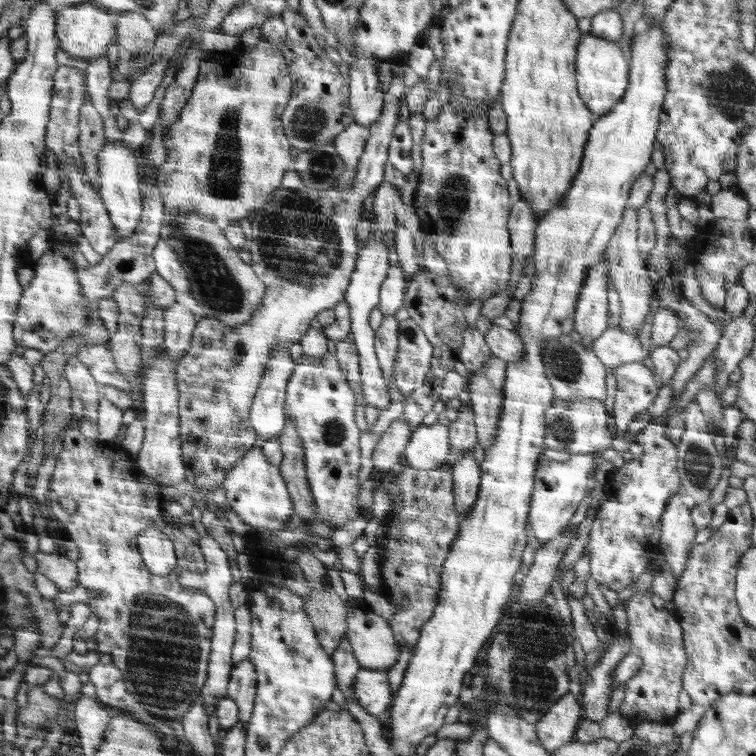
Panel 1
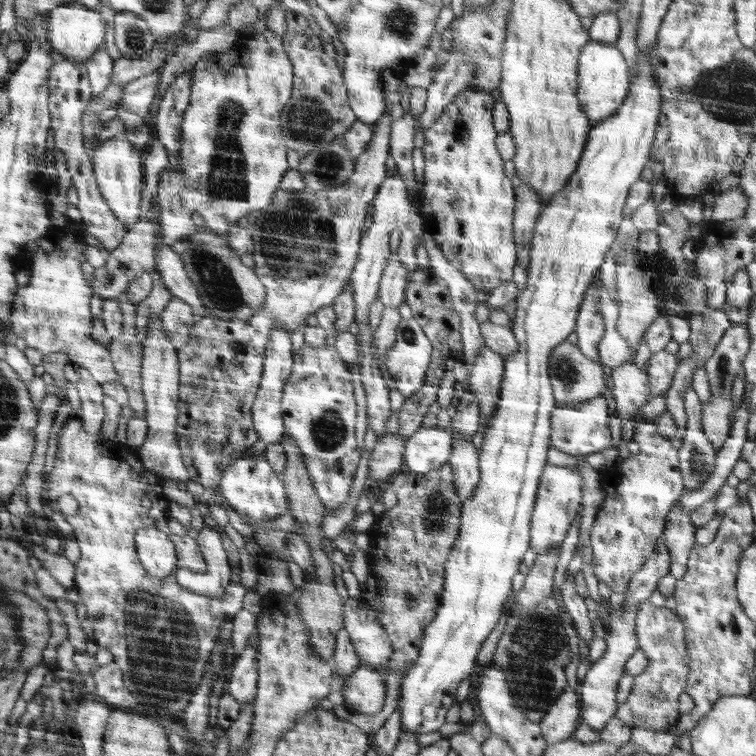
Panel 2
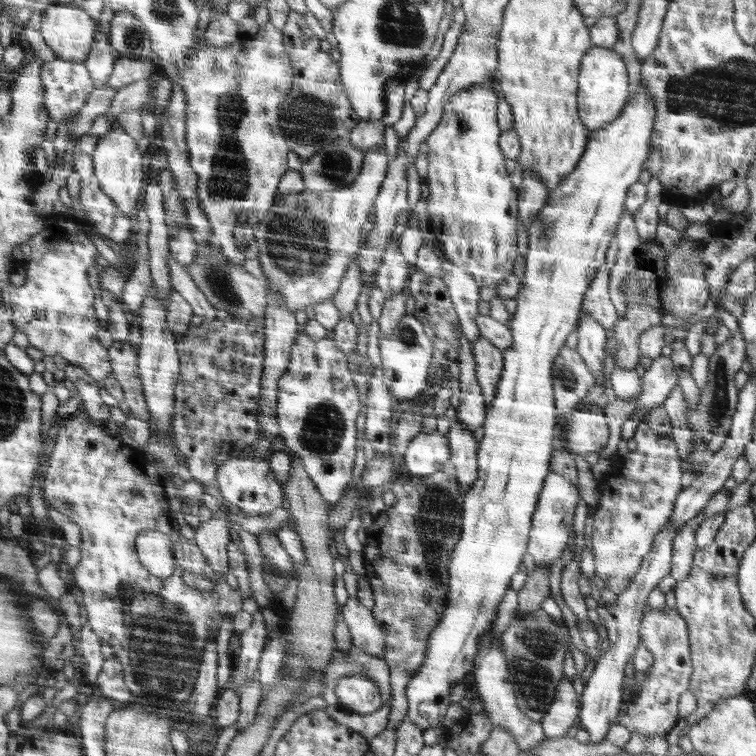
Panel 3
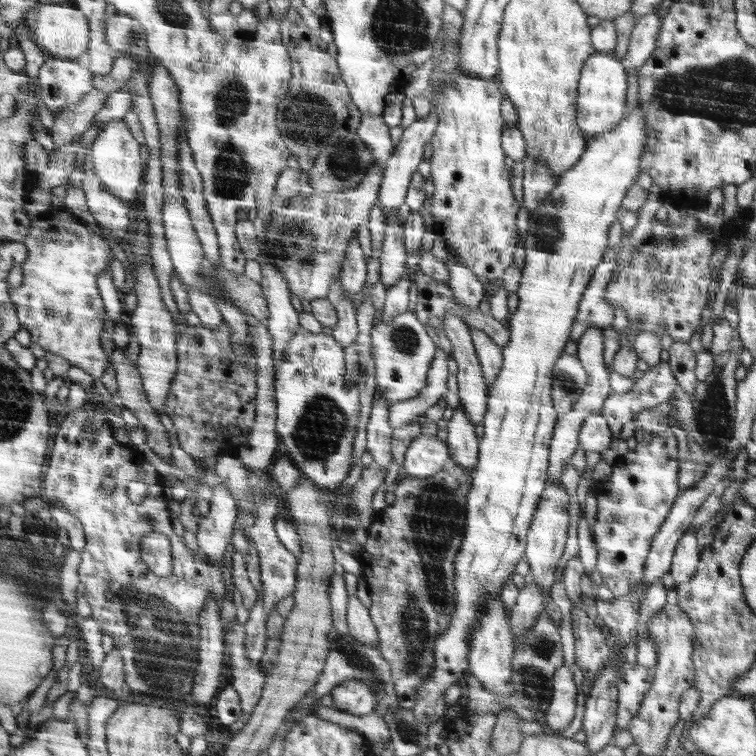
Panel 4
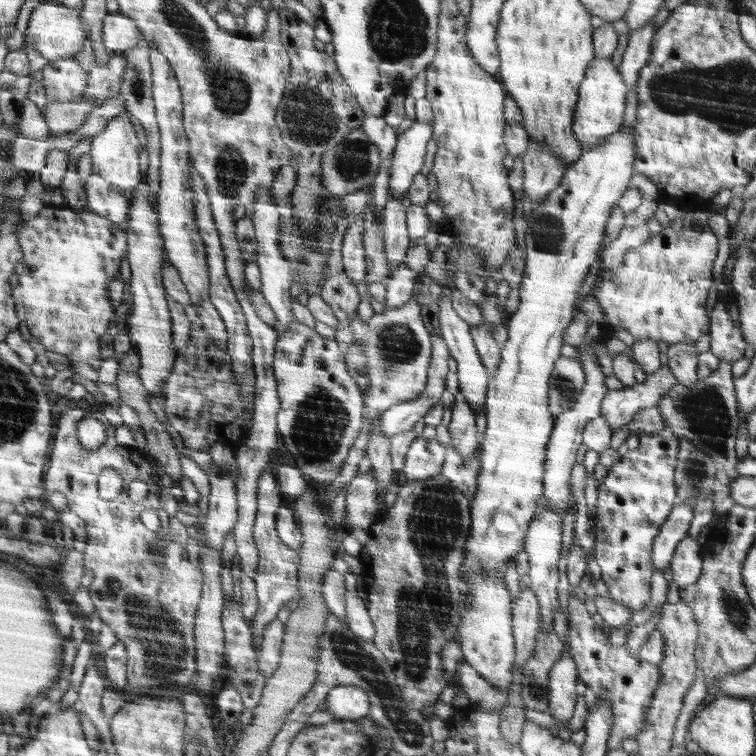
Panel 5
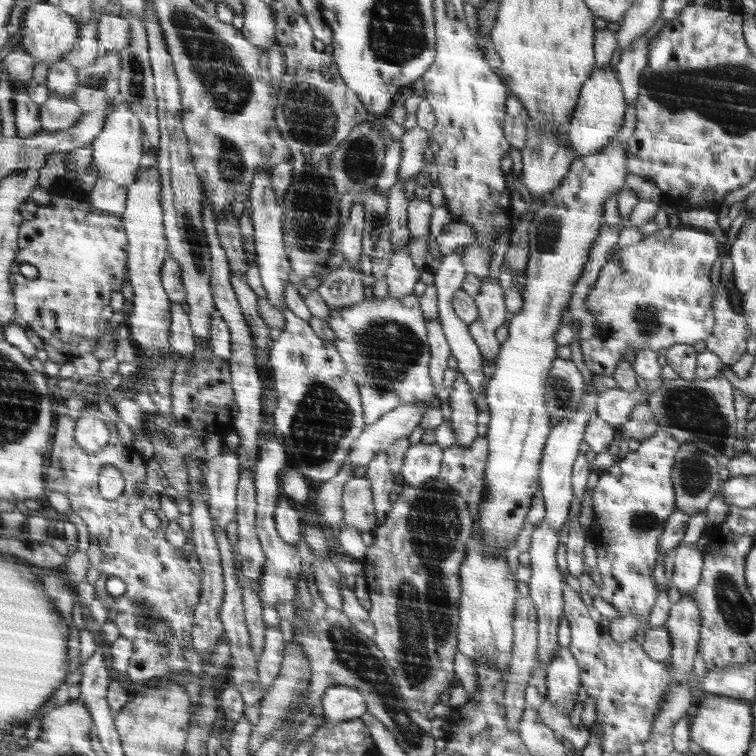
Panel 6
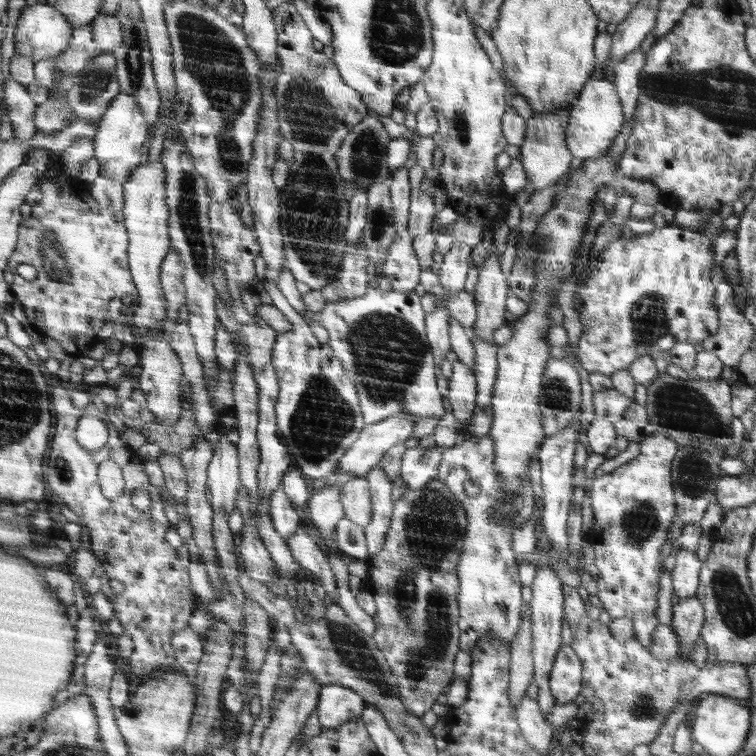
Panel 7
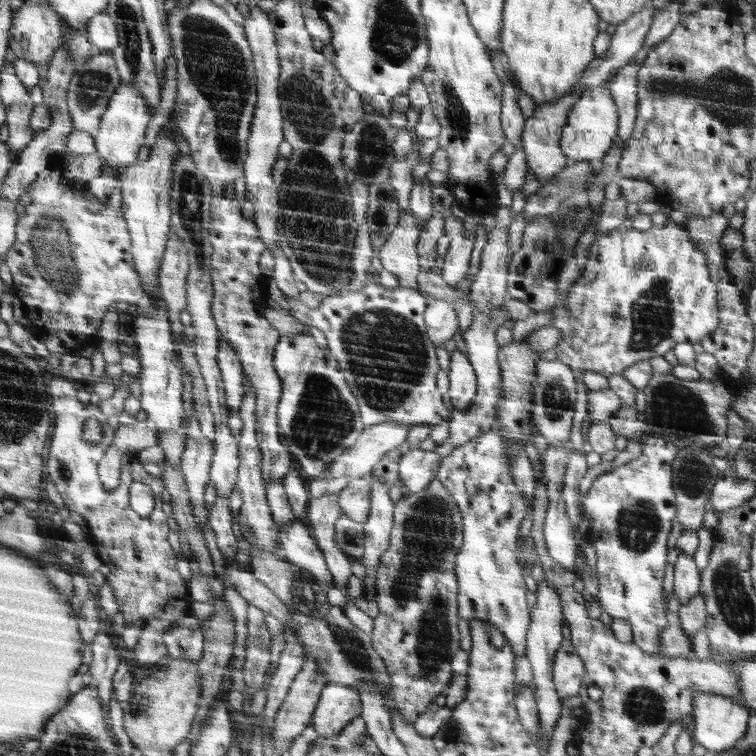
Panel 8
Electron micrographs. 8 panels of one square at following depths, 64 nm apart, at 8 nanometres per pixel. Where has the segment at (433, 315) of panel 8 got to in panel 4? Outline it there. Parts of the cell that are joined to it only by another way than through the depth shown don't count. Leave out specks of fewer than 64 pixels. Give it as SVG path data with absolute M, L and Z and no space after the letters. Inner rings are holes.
M437 347L436 352L424 390L413 399L402 400L389 406L388 421L393 432L415 422L447 392L449 358L440 347Z

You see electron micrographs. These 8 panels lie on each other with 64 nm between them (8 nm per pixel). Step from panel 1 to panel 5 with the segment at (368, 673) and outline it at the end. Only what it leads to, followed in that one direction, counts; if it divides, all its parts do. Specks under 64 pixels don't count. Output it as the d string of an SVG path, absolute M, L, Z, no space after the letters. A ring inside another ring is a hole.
M339 685L329 691L326 708L337 719L355 720L368 716L369 698L364 689L353 685Z

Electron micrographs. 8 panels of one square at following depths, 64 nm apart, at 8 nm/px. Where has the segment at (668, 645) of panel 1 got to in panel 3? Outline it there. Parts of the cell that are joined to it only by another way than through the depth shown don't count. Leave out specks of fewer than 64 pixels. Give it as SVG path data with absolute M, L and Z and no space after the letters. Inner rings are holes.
M664 606L661 609L652 610L645 608L641 621L639 635L640 643L644 644L651 654L653 654L653 666L644 673L645 680L641 683L639 694L635 702L630 707L622 706L618 714L618 722L626 726L632 732L644 734L646 738L650 736L671 736L673 728L679 725L682 713L678 708L681 695L689 690L690 680L693 673L691 664L691 645L689 642L689 633L686 620L680 616L680 613L674 608Z

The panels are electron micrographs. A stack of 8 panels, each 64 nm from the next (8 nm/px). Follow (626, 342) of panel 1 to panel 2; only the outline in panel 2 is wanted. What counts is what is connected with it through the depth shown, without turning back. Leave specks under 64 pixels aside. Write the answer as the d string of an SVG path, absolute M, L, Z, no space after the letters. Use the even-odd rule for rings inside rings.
M600 281L595 282L595 294L598 298L598 312L604 320L604 336L599 345L599 354L602 365L616 368L630 358L634 360L637 352L632 352L626 340L616 332L616 321L619 316L619 306L612 301L606 286Z

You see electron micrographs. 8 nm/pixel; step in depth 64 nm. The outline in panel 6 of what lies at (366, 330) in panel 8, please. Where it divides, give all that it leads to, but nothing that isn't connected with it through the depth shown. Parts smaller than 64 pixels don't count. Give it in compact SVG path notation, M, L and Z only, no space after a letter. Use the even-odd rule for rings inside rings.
M414 293L408 296L396 297L386 296L384 298L372 296L372 299L362 299L358 303L344 307L340 311L329 308L328 326L334 331L334 345L341 358L349 366L350 376L358 380L362 394L362 408L365 408L366 424L375 424L394 410L398 405L422 404L424 412L433 410L440 406L440 399L436 391L432 376L430 376L429 364L432 362L432 349L429 340L426 340L426 324L424 313L418 306L418 296Z

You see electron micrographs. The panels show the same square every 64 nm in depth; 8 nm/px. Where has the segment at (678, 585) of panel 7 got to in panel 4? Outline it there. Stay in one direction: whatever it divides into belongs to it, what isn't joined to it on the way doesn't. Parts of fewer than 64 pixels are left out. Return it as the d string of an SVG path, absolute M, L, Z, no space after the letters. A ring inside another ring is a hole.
M688 528L676 544L671 562L671 574L677 584L692 580L700 562L700 545L694 528Z

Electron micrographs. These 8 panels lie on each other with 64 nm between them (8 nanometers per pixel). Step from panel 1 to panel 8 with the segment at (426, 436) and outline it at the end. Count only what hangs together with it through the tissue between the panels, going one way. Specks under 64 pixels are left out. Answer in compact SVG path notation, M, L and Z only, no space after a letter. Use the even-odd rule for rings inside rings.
M412 449L403 454L398 461L399 480L402 481L405 492L424 491L441 468L438 452Z

